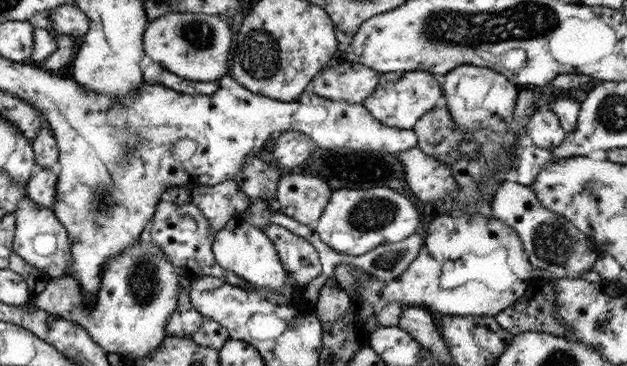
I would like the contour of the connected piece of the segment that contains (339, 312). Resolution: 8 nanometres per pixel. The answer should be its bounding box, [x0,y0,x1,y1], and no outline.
[314,277,349,324]

